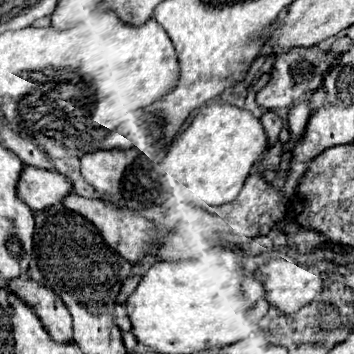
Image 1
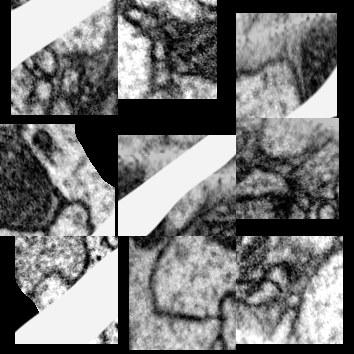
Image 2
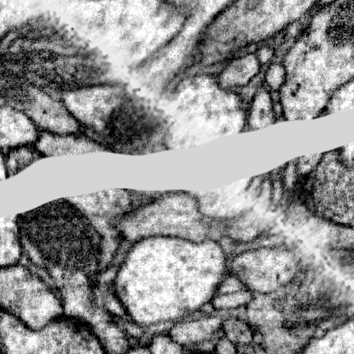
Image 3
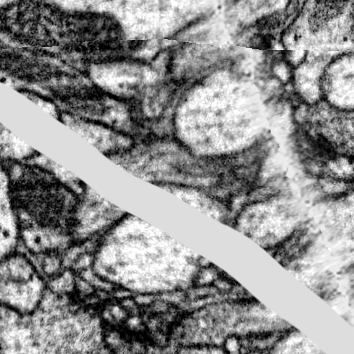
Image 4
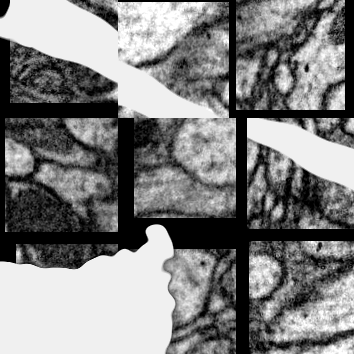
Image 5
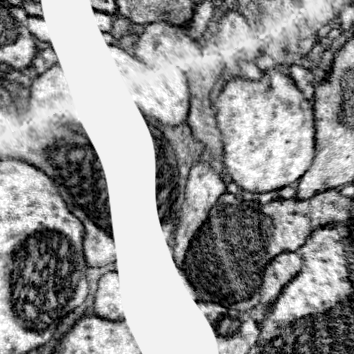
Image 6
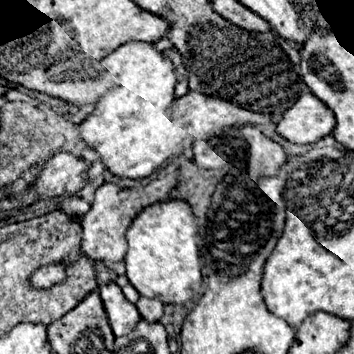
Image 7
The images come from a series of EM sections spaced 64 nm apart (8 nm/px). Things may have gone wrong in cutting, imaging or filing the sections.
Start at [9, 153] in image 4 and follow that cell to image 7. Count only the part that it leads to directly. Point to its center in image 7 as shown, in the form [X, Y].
[308, 119]

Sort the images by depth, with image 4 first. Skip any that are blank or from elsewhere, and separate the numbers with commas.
4, 5, 3, 2, 1, 6, 7

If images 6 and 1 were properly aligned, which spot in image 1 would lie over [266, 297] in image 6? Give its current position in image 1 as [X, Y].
[38, 289]

